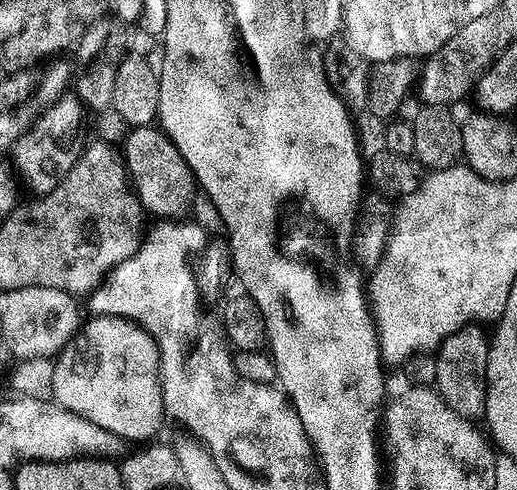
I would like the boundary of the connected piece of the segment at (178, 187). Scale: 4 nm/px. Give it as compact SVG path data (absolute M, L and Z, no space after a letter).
M140 125L128 133L131 134L123 141L121 157L140 206L146 212L148 209L149 212L156 213L156 218L159 219L171 219L182 214L179 212L192 204L193 178L181 155L166 136L151 125Z

